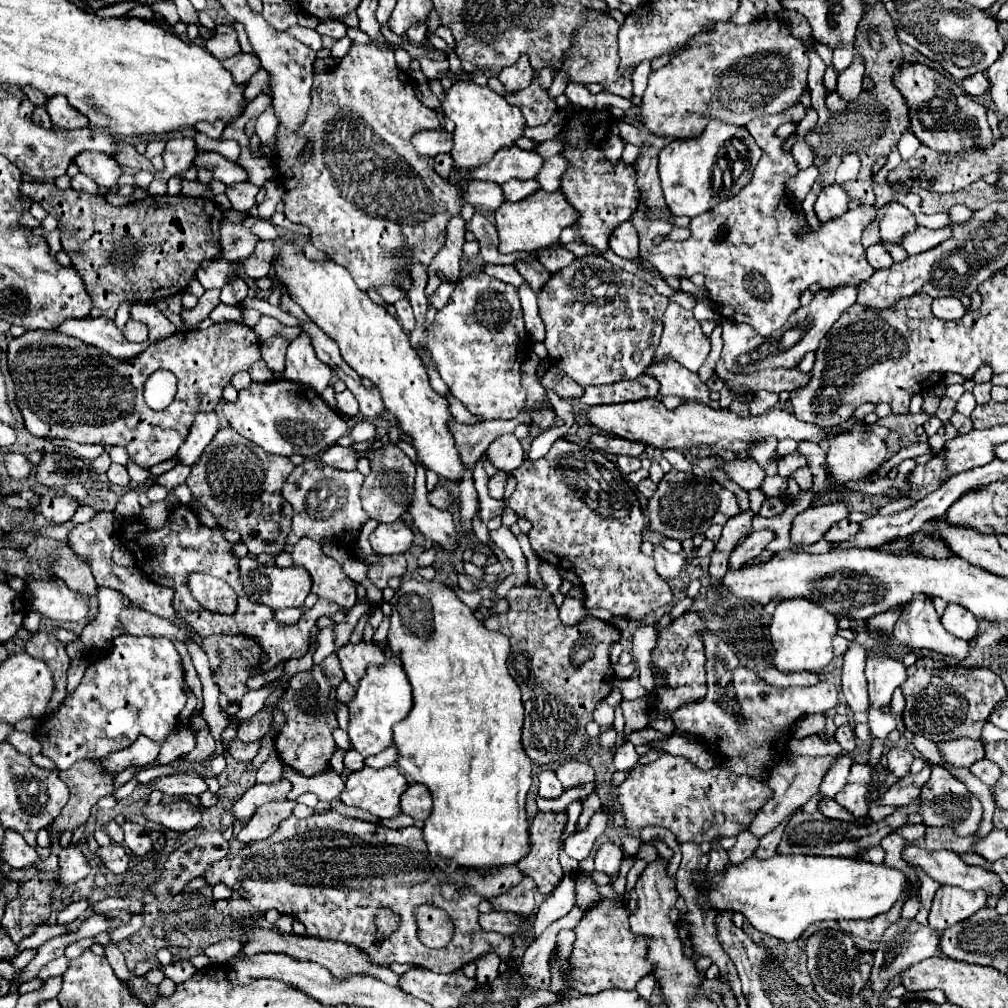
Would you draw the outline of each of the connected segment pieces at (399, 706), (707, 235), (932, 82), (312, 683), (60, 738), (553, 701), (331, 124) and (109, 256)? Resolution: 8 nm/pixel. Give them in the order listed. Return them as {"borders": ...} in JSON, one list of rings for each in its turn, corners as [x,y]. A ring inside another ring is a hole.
{"borders":[[[[384,647],[386,661],[382,665],[370,665],[366,669],[366,675],[360,679],[360,685],[356,689],[354,699],[350,701],[350,723],[348,723],[348,737],[352,747],[362,755],[370,757],[386,747],[392,745],[392,725],[408,717],[412,709],[412,685],[408,681],[408,675],[404,673],[400,657],[390,651],[390,647]]],[[[794,105],[792,109],[786,109],[778,115],[768,117],[756,117],[756,121],[748,123],[748,133],[756,139],[758,147],[762,149],[762,157],[754,169],[752,181],[734,197],[734,201],[724,201],[724,205],[718,205],[712,209],[712,213],[704,213],[700,217],[694,217],[690,223],[692,237],[680,243],[674,243],[670,239],[664,239],[658,245],[641,245],[639,241],[640,259],[651,262],[664,278],[692,277],[694,273],[702,273],[706,283],[706,291],[714,307],[720,311],[722,317],[734,319],[740,323],[752,325],[760,335],[770,335],[778,331],[786,319],[800,307],[800,293],[808,289],[812,283],[820,283],[822,287],[832,285],[850,285],[860,283],[872,277],[874,269],[864,261],[864,247],[860,243],[860,235],[864,227],[872,221],[876,215],[876,209],[872,205],[864,205],[852,211],[846,211],[836,221],[822,223],[818,231],[812,231],[804,219],[804,213],[794,213],[788,207],[788,195],[784,191],[784,183],[798,173],[796,161],[790,153],[782,151],[784,139],[776,137],[774,131],[778,125],[788,121],[802,121],[804,119],[804,107]],[[804,229],[806,233],[798,237],[798,231]]],[[[906,63],[894,73],[894,85],[908,105],[910,129],[924,145],[956,153],[968,147],[986,148],[994,142],[992,129],[986,121],[986,107],[964,95],[964,89],[952,79],[946,79],[940,71],[922,63]]],[[[312,667],[310,671],[296,673],[290,679],[290,687],[284,691],[282,699],[278,701],[278,707],[286,713],[286,725],[276,735],[276,751],[280,759],[290,765],[300,775],[316,775],[324,771],[336,751],[336,743],[332,739],[332,729],[338,725],[336,717],[332,713],[334,701],[336,701],[336,689],[332,691],[330,699],[330,683],[320,667]]],[[[120,635],[112,641],[112,647],[106,649],[104,657],[98,659],[94,665],[90,665],[76,691],[72,691],[60,703],[58,711],[50,717],[50,725],[42,723],[34,731],[34,737],[40,741],[42,755],[54,761],[58,771],[68,769],[78,759],[106,757],[114,751],[126,749],[138,739],[138,735],[146,735],[156,743],[164,743],[168,733],[174,729],[176,719],[188,699],[186,693],[182,691],[182,685],[184,685],[184,667],[172,641],[164,641],[164,637]]],[[[526,585],[512,587],[506,595],[508,611],[498,615],[486,615],[482,625],[490,631],[500,631],[510,639],[512,651],[508,657],[508,669],[518,681],[522,691],[522,703],[526,709],[522,743],[524,751],[536,765],[556,765],[568,761],[590,741],[586,733],[586,723],[592,721],[594,707],[612,691],[614,669],[610,663],[610,647],[620,641],[620,631],[602,619],[588,615],[578,625],[564,625],[558,619],[558,609],[548,591],[540,591]]],[[[354,43],[334,69],[314,73],[310,97],[310,109],[298,131],[288,131],[284,125],[278,125],[276,131],[274,165],[284,187],[284,215],[292,223],[306,225],[312,245],[338,265],[344,265],[362,291],[390,279],[396,279],[406,291],[408,265],[412,261],[432,263],[444,247],[450,217],[458,215],[462,207],[458,189],[434,171],[434,159],[418,155],[410,143],[416,129],[440,127],[440,115],[418,101],[412,79],[396,67],[394,49],[378,47],[376,43]],[[308,143],[312,145],[312,157],[302,161],[300,157]],[[402,251],[412,251],[412,255],[404,257],[400,255]]],[[[26,181],[20,187],[20,193],[24,193],[26,199],[40,203],[46,213],[56,217],[62,249],[72,259],[74,269],[80,273],[88,295],[94,301],[92,317],[108,317],[114,319],[118,303],[130,301],[130,303],[152,303],[164,297],[172,297],[176,293],[182,293],[190,279],[194,279],[196,267],[204,259],[216,259],[220,255],[220,223],[222,223],[222,209],[202,197],[186,197],[186,195],[158,195],[158,197],[144,197],[140,201],[132,201],[124,207],[110,205],[102,195],[88,195],[80,193],[76,189],[52,189],[54,183],[34,183]]]]}

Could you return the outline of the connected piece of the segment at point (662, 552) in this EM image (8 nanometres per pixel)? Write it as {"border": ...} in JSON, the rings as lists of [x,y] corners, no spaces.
{"border":[[[654,545],[654,553],[652,553],[654,561],[656,561],[656,571],[662,579],[674,579],[680,575],[682,565],[686,563],[682,553],[674,555],[670,551],[666,551],[662,545]]]}

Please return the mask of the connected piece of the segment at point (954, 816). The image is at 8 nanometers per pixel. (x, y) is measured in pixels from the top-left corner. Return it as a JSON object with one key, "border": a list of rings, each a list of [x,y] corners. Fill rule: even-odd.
{"border":[[[934,765],[932,775],[928,783],[922,787],[920,793],[920,809],[922,823],[926,827],[950,827],[958,837],[968,837],[978,831],[980,819],[982,819],[982,803],[966,789],[962,781],[958,781],[954,775],[950,775],[944,767]]]}

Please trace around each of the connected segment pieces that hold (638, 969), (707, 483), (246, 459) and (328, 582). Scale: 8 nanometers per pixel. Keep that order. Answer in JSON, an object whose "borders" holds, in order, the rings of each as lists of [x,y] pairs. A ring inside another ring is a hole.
{"borders":[[[[602,899],[582,917],[574,929],[576,941],[570,955],[572,969],[566,975],[566,987],[582,995],[598,995],[606,989],[636,989],[636,983],[650,973],[646,961],[646,943],[630,931],[622,901]]],[[[672,469],[664,475],[664,479],[660,481],[660,487],[648,499],[646,509],[648,509],[650,531],[662,533],[664,537],[670,537],[670,539],[684,541],[686,537],[698,535],[698,531],[706,531],[714,523],[726,525],[726,521],[740,511],[740,505],[738,505],[738,497],[730,489],[716,483],[714,479]]],[[[224,427],[192,465],[186,485],[192,495],[216,515],[218,525],[228,525],[228,529],[242,535],[244,545],[252,555],[278,555],[292,529],[294,511],[282,497],[282,485],[294,467],[296,465],[288,457],[264,453],[264,449],[252,445],[246,437],[240,437],[232,427]]],[[[302,537],[292,549],[294,565],[304,567],[312,575],[312,593],[338,605],[352,607],[356,603],[356,583],[346,577],[342,567],[322,553],[322,545]]]]}

